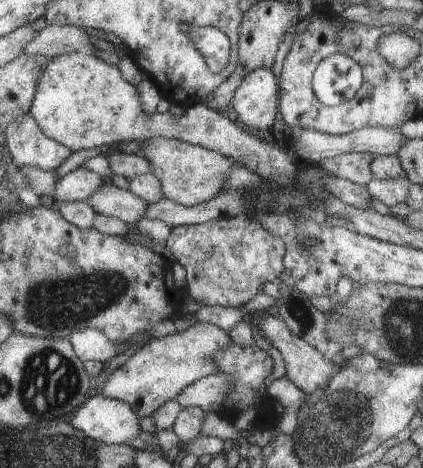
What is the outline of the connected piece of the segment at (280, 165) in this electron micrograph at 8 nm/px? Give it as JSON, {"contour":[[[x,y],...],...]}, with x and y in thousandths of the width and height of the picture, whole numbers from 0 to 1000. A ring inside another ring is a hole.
{"contour":[[[170,111],[121,122],[118,132],[99,141],[92,167],[85,167],[83,201],[76,201],[66,241],[111,295],[165,316],[170,327],[267,303],[392,291],[558,342],[610,376],[652,385],[667,402],[690,389],[693,404],[695,380],[712,361],[688,325],[686,306],[615,299],[563,274],[558,261],[544,261],[534,248],[492,233],[478,220],[444,226],[426,252],[409,252],[397,239],[345,248],[331,231],[329,201],[319,199],[319,186],[279,162],[279,145],[213,115]]]}

